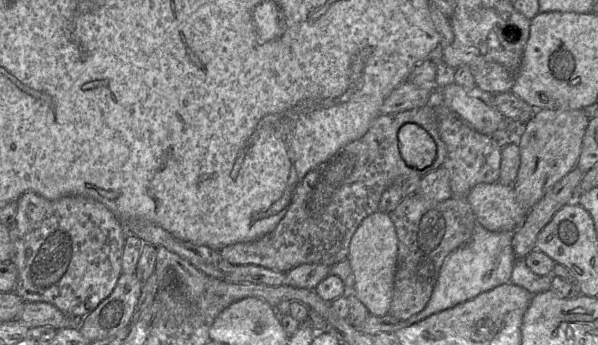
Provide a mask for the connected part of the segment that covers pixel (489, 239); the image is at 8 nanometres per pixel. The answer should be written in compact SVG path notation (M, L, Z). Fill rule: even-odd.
M476 221L471 238L445 258L432 295L424 309L404 320L406 327L508 283L517 260L512 248L512 238L512 231L492 232Z

